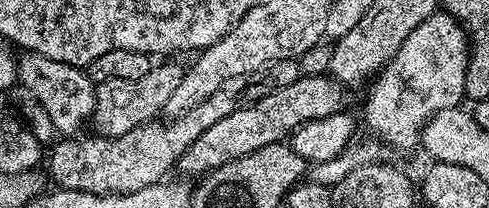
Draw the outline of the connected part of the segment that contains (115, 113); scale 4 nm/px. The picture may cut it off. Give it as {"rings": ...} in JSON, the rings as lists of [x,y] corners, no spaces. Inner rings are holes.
{"rings":[[[157,63],[152,72],[146,74],[146,78],[137,80],[114,78],[114,82],[102,82],[98,85],[96,109],[91,123],[96,124],[97,130],[100,131],[97,133],[101,137],[111,138],[155,121],[163,113],[166,102],[170,102],[170,94],[174,94],[174,89],[178,87],[178,82],[182,82],[184,74],[185,69],[179,68],[176,64]]]}

